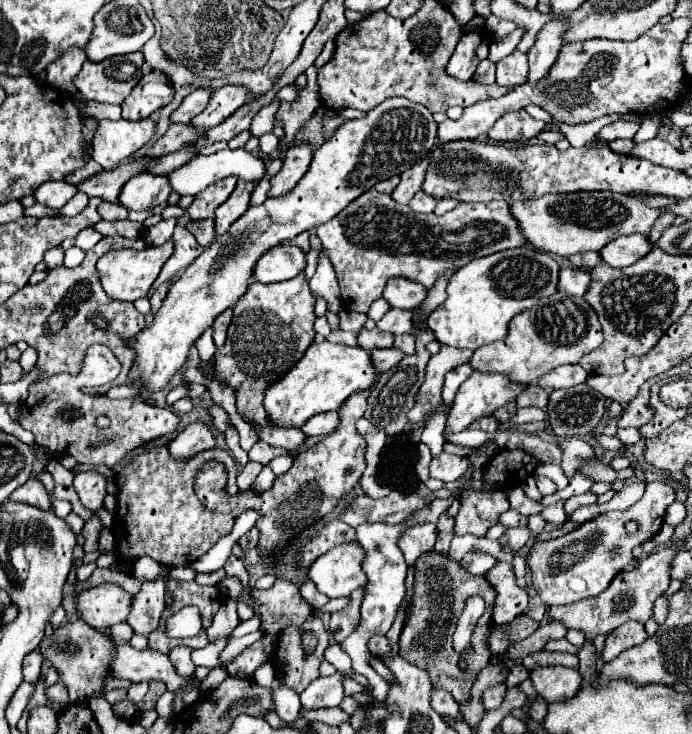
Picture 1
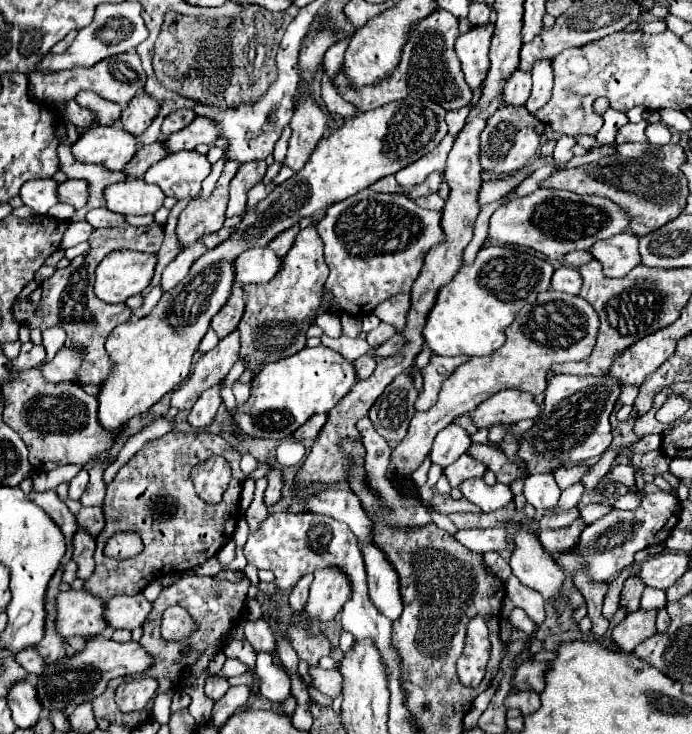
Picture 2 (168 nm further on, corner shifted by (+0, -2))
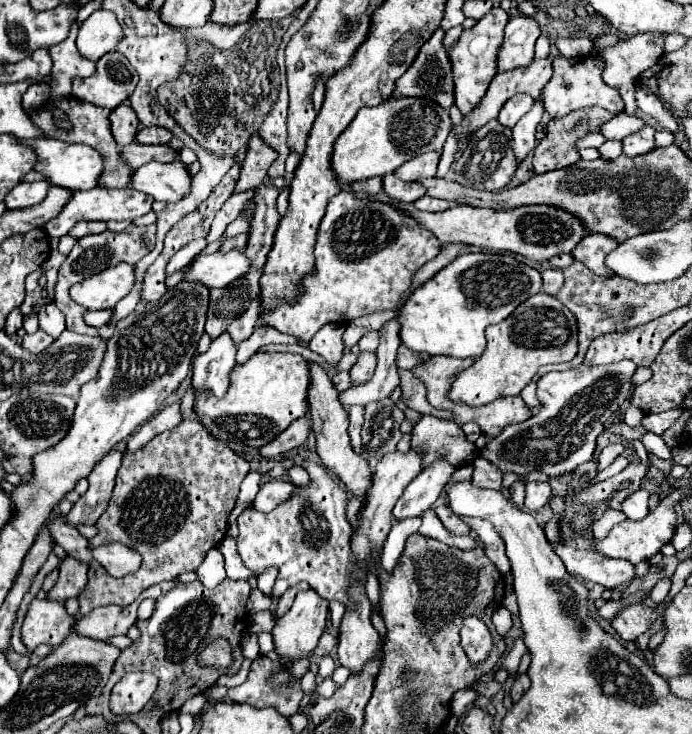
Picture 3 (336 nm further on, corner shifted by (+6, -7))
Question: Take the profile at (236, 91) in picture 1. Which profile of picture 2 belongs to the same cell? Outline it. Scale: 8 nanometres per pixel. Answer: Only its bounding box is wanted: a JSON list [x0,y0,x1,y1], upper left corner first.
[164,117,216,153]

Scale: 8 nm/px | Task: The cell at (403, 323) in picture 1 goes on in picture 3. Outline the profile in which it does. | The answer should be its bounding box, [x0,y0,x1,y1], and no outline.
[350,352,376,384]

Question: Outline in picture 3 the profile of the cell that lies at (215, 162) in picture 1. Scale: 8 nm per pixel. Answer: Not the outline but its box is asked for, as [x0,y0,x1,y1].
[130,160,190,204]

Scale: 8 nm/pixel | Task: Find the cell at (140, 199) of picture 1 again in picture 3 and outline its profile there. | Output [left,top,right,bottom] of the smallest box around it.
[46,186,154,238]

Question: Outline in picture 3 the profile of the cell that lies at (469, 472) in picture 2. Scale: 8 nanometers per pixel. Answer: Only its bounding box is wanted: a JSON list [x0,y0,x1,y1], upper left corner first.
[472,456,502,490]

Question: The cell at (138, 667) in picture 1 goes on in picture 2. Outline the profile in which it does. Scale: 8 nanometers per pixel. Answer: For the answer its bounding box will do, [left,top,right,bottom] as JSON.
[38,635,152,711]

